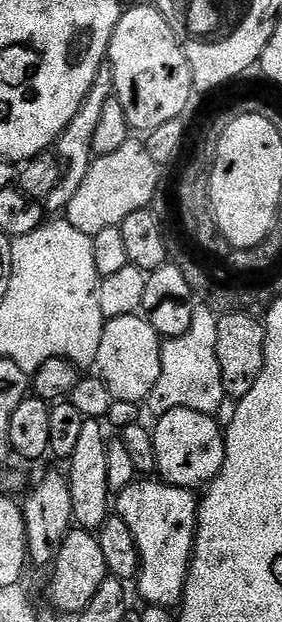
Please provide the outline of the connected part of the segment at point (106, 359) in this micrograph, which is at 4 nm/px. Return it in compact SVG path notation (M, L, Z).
M140 315L115 317L104 323L94 367L114 401L135 405L146 401L160 376L161 347L159 335Z

